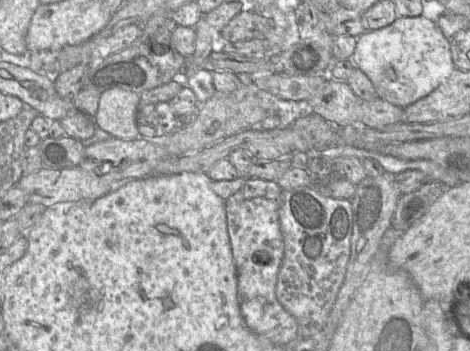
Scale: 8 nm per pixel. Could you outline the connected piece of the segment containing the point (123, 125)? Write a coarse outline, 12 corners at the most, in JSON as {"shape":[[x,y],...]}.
{"shape":[[101,93],[93,121],[111,136],[134,140],[139,94]]}

